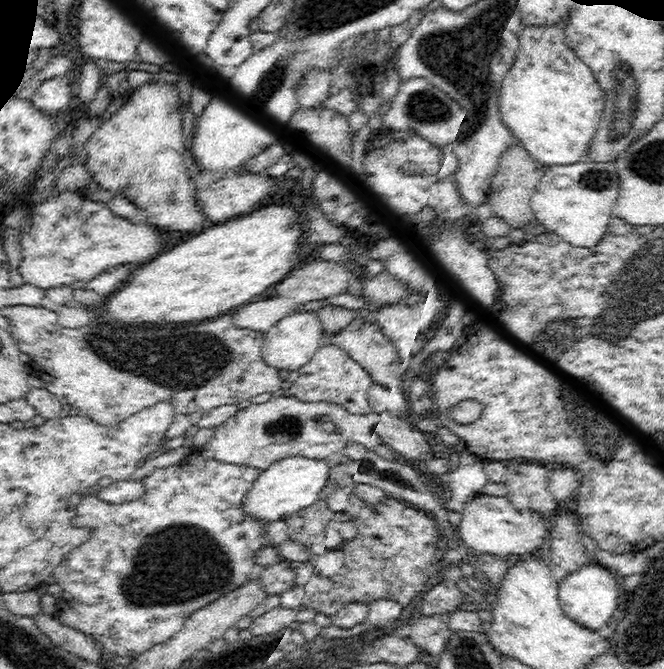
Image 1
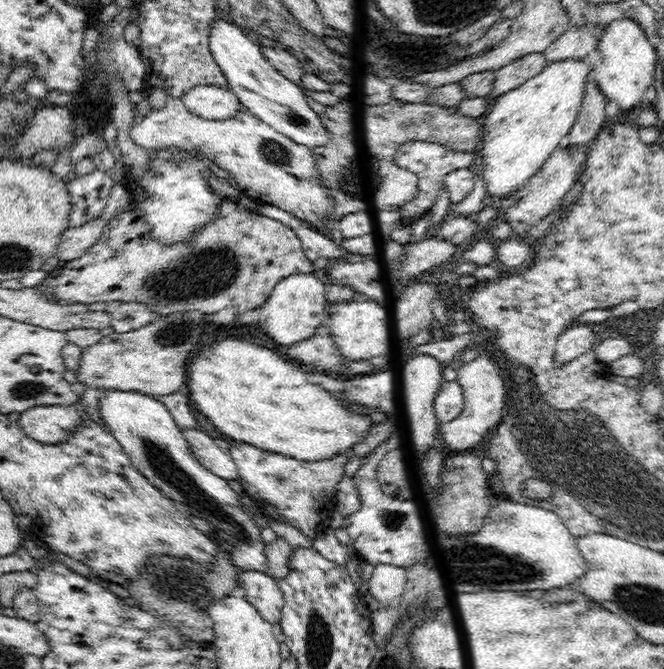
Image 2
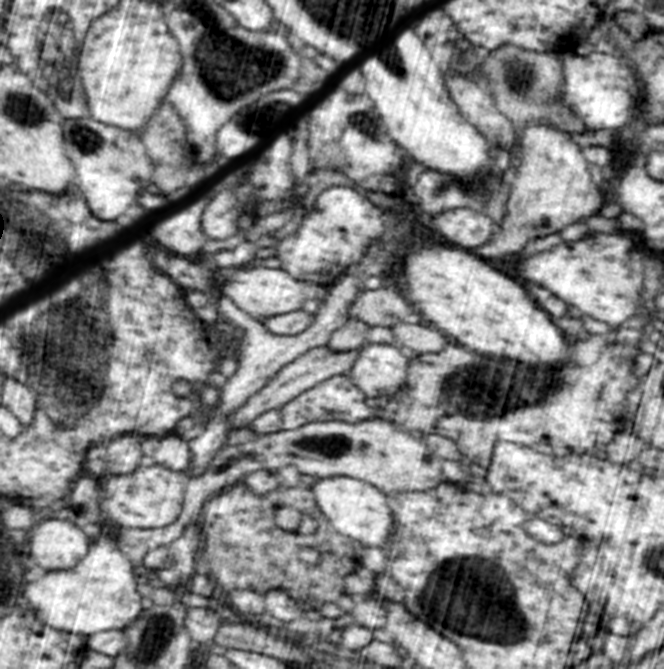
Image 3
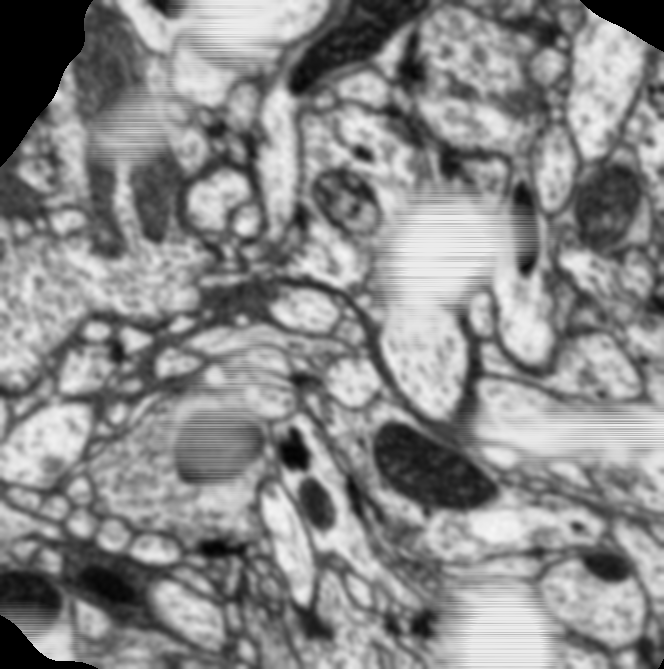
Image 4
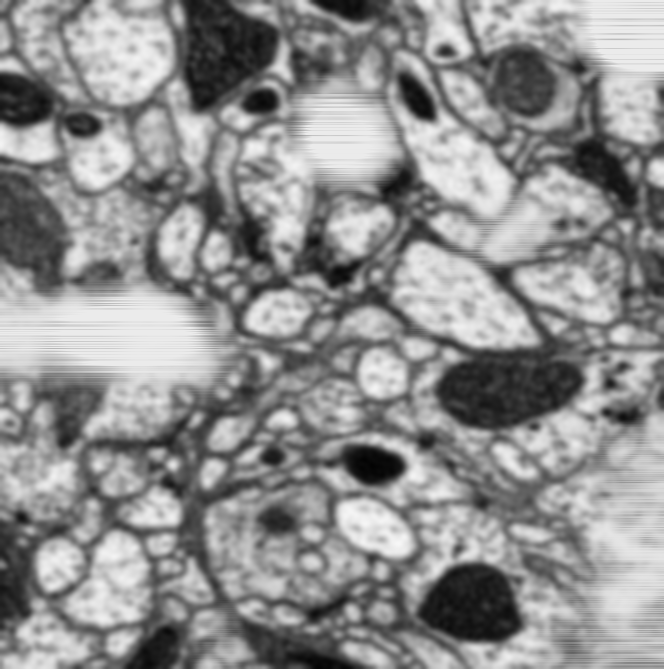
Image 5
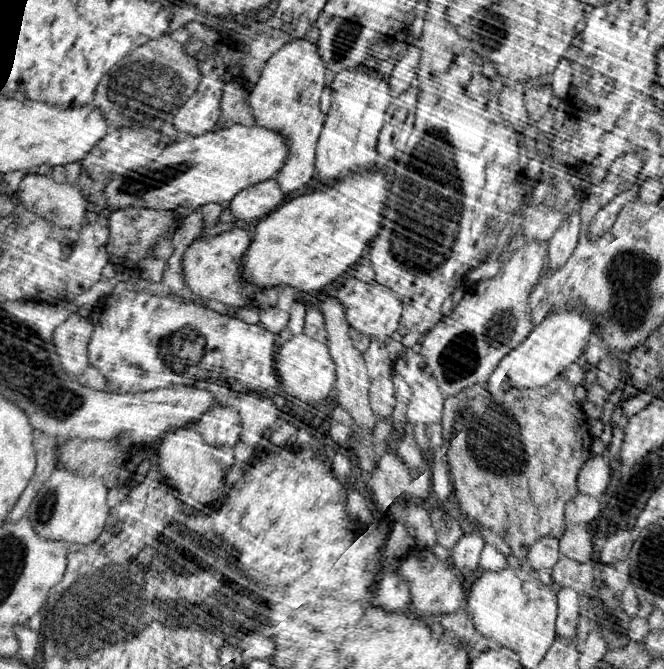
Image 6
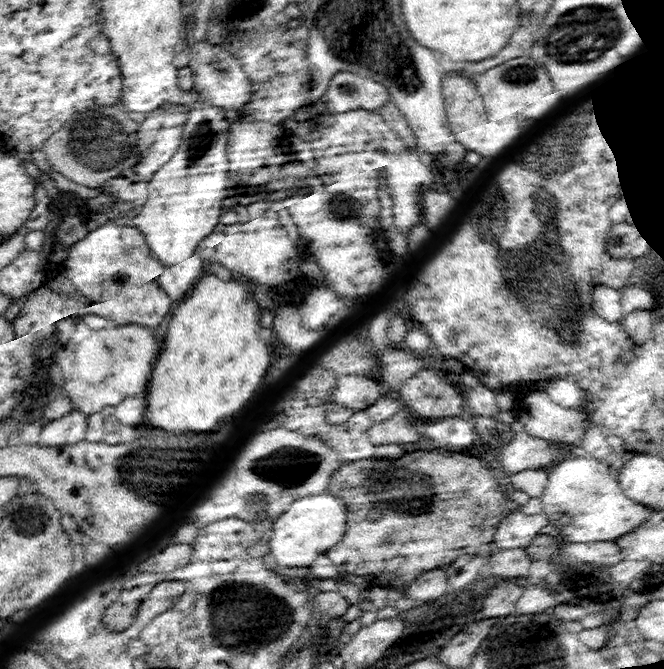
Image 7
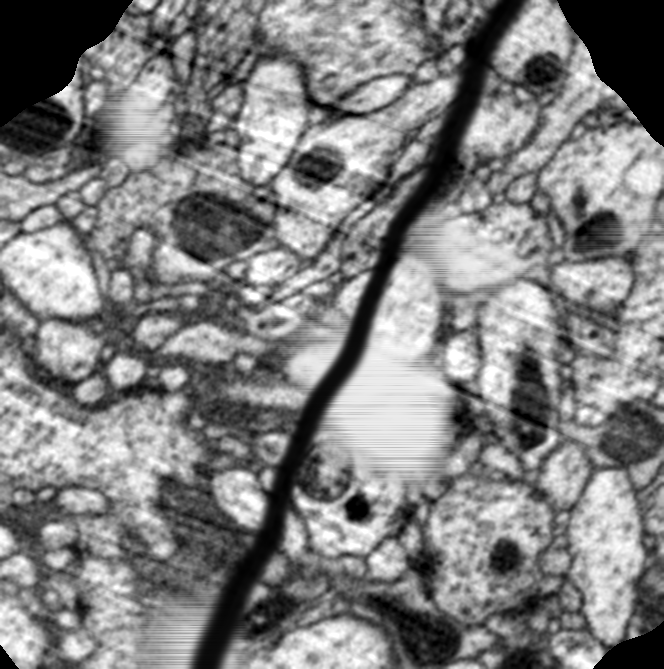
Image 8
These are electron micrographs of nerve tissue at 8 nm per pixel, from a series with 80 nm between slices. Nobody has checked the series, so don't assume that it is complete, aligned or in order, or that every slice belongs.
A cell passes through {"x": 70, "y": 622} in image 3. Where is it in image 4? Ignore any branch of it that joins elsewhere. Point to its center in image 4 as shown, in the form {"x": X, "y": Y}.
{"x": 41, "y": 450}

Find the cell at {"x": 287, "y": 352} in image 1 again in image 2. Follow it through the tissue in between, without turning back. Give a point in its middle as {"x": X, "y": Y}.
{"x": 296, "y": 306}

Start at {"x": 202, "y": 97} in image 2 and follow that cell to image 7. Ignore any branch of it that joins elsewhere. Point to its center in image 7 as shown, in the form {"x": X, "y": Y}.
{"x": 174, "y": 556}

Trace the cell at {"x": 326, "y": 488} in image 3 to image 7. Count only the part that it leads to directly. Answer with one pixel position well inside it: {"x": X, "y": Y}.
{"x": 312, "y": 524}

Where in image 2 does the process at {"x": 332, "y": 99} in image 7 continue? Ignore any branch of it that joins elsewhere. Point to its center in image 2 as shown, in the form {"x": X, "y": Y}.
{"x": 387, "y": 585}

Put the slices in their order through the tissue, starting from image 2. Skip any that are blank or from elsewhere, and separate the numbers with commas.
2, 8, 4, 6, 7, 5, 1, 3

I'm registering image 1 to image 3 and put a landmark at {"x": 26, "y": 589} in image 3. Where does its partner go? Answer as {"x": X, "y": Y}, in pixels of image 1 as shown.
{"x": 610, "y": 644}

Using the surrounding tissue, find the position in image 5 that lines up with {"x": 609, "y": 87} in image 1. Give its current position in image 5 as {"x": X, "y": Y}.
{"x": 64, "y": 29}

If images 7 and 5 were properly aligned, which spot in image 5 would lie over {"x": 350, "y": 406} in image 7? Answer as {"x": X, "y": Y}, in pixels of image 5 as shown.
{"x": 294, "y": 424}

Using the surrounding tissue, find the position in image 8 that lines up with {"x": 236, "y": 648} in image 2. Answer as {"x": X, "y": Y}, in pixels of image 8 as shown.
{"x": 621, "y": 513}

